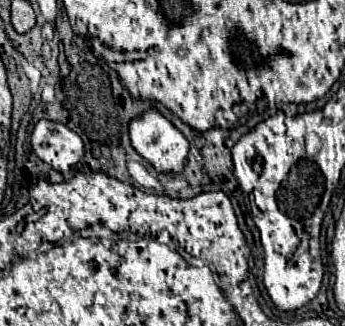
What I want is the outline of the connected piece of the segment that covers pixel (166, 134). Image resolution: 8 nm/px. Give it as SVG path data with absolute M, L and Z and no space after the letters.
M158 111L130 121L130 141L158 173L182 173L188 163L188 141Z

